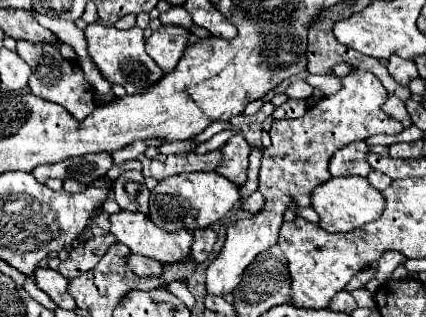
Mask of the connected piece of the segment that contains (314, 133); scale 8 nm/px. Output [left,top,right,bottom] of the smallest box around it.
[206,69,402,295]

